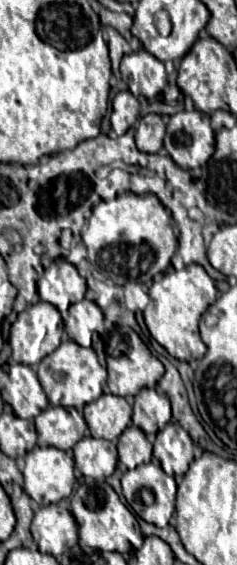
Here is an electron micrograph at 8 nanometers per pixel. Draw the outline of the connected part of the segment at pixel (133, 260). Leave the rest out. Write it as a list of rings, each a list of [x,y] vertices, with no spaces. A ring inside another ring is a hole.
[[[124,192],[114,200],[102,200],[92,210],[86,234],[82,230],[82,240],[86,242],[90,264],[104,270],[108,278],[118,286],[124,286],[126,282],[152,282],[154,274],[160,274],[168,268],[178,246],[170,214],[162,206],[158,196],[138,196],[134,192]]]

